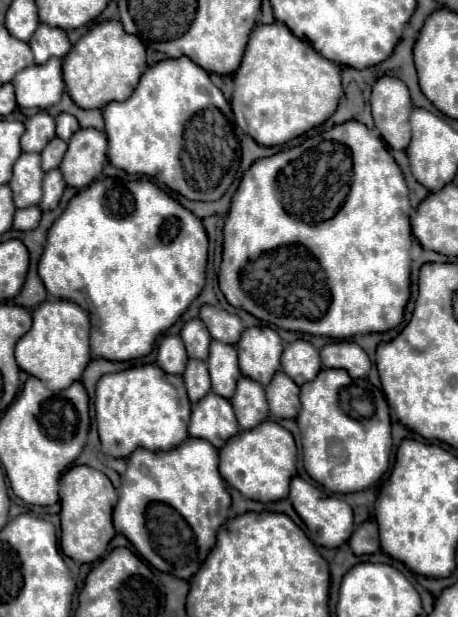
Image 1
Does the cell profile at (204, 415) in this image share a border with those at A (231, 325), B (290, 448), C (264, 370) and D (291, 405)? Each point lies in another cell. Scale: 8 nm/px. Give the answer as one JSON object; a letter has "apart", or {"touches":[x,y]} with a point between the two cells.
{"A":"apart","B":{"touches":[228,439]},"C":"apart","D":"apart"}

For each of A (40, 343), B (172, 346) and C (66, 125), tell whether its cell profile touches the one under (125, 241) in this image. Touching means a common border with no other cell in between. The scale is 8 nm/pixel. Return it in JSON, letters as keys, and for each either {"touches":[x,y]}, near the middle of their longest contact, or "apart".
{"A":{"touches":[85,313]},"B":{"touches":[160,338]},"C":"apart"}

